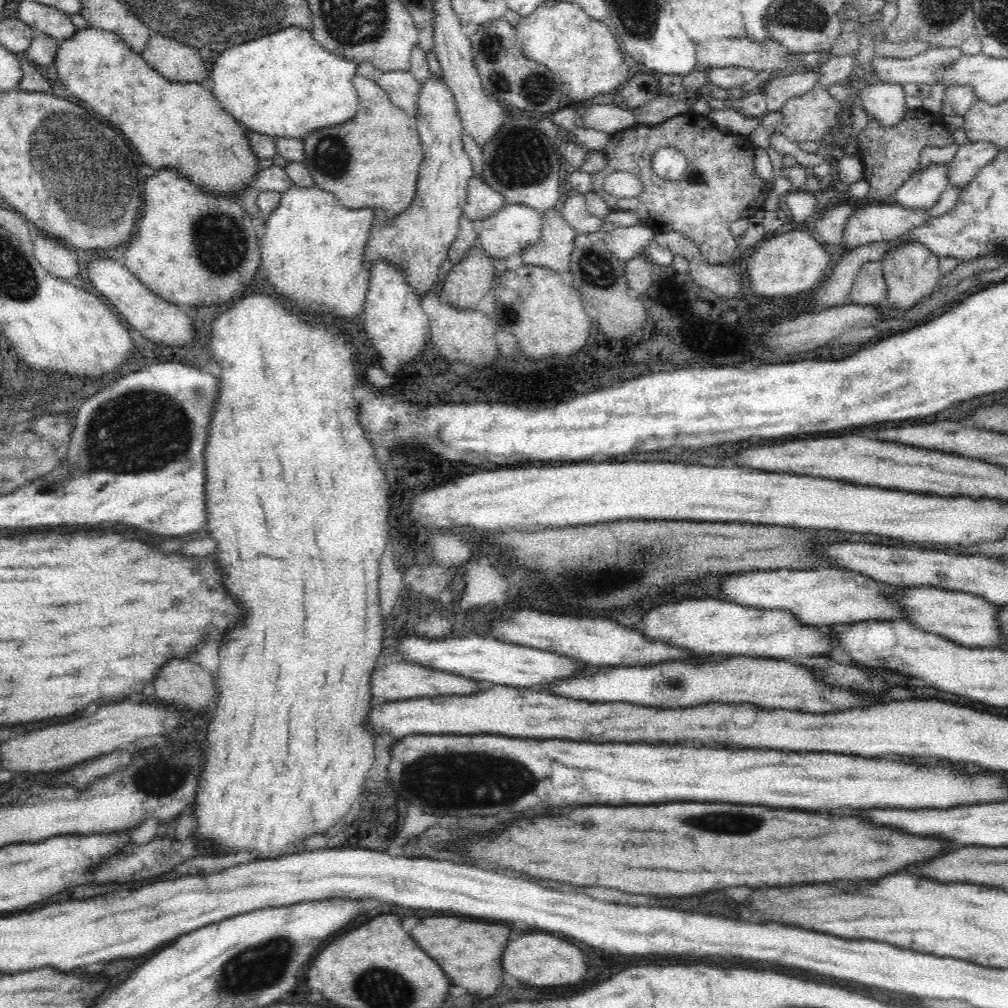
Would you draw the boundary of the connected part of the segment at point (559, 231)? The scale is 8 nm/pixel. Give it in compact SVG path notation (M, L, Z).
M548 208L540 211L540 215L543 222L540 240L520 252L522 264L548 267L559 273L569 270L568 260L576 232L567 224L560 210Z

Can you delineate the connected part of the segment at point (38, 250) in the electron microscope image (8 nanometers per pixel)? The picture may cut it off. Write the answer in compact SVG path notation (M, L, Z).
M34 228L32 231L33 255L50 274L70 282L78 274L76 255L56 238L48 237Z

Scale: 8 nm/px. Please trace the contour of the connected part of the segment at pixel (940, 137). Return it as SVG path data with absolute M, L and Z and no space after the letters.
M906 108L904 118L894 126L884 126L870 118L866 128L860 132L857 155L864 165L864 180L869 182L868 198L887 201L917 170L920 152L926 146L942 148L952 144L954 137L946 131L941 117L920 108Z

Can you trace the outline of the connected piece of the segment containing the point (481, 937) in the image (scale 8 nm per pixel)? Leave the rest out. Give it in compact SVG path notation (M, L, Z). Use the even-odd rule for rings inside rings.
M432 916L422 918L410 934L416 944L442 966L452 984L466 988L470 994L486 998L492 996L502 984L502 952L508 944L510 928L500 924L472 922L456 916Z

